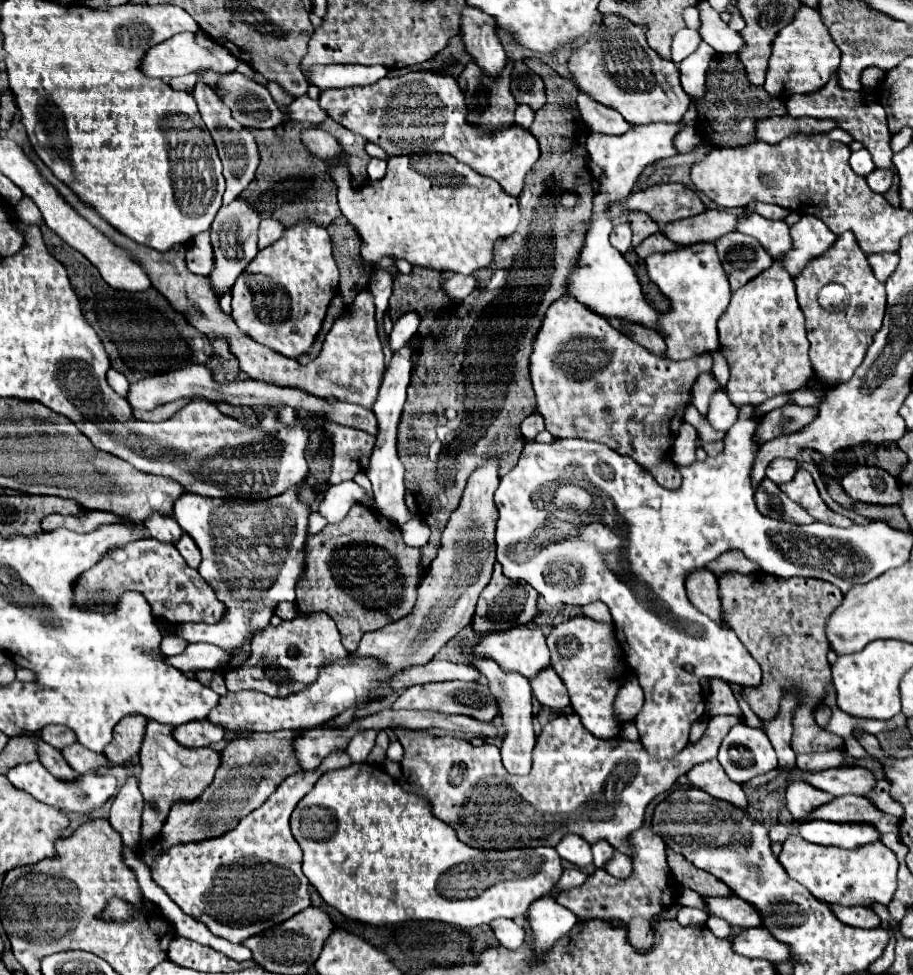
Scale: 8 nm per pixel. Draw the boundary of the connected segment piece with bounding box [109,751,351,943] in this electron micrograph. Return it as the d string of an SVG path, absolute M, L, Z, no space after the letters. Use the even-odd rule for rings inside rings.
M337 751L333 755L329 755L327 759L323 759L321 767L317 771L299 771L293 773L291 777L287 777L279 789L253 813L249 813L245 819L239 821L239 825L215 839L207 839L207 841L199 841L199 843L187 843L187 845L177 845L169 851L157 851L157 843L161 843L161 839L157 837L151 845L149 843L141 843L139 837L139 827L141 827L141 791L137 787L137 777L131 775L125 785L119 789L113 807L111 807L111 815L109 815L109 823L113 825L113 829L117 829L123 837L123 843L137 849L143 857L143 861L151 867L151 875L153 881L157 885L161 885L165 889L165 893L191 917L199 919L203 925L207 925L207 929L211 929L213 935L223 937L231 943L243 943L245 939L249 939L251 935L259 935L263 933L267 927L275 925L275 923L283 923L287 921L287 917L293 917L295 913L307 909L311 905L309 901L309 881L301 871L301 847L299 843L293 839L291 829L289 829L289 817L295 809L295 805L301 801L301 797L305 797L311 787L317 783L317 779L331 769L339 769L339 767L347 767L351 765L351 759L345 751ZM259 907L265 907L265 911L259 911Z

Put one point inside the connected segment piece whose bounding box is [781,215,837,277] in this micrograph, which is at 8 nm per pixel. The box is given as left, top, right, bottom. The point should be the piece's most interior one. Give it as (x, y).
(811, 238)

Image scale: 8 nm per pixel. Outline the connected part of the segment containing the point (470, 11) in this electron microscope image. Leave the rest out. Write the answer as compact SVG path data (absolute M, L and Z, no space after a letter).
M465 7L461 15L461 35L467 51L487 75L499 75L507 55L493 19L477 7Z

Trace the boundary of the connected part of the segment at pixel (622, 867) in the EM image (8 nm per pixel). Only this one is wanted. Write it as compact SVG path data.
M613 851L613 857L607 861L607 867L603 867L613 877L629 877L631 875L631 859L623 855L621 851Z

